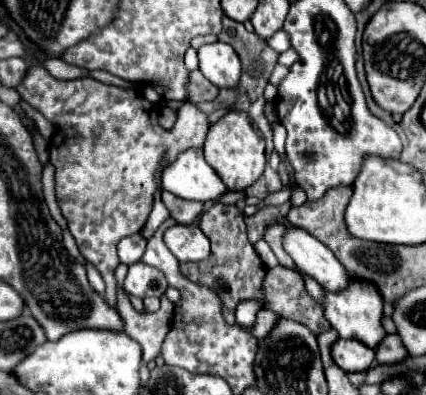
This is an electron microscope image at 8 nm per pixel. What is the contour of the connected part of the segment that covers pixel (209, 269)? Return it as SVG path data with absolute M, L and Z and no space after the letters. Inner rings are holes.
M225 203L213 205L209 211L205 211L201 215L199 229L211 241L211 255L199 263L181 263L179 265L181 275L197 285L203 285L203 287L215 291L217 297L221 299L225 321L229 325L233 325L237 303L243 299L261 297L261 281L263 281L263 273L267 271L267 267L261 263L253 245L247 241L243 211L239 211L235 205L225 205ZM241 231L245 231L245 239L243 239Z

